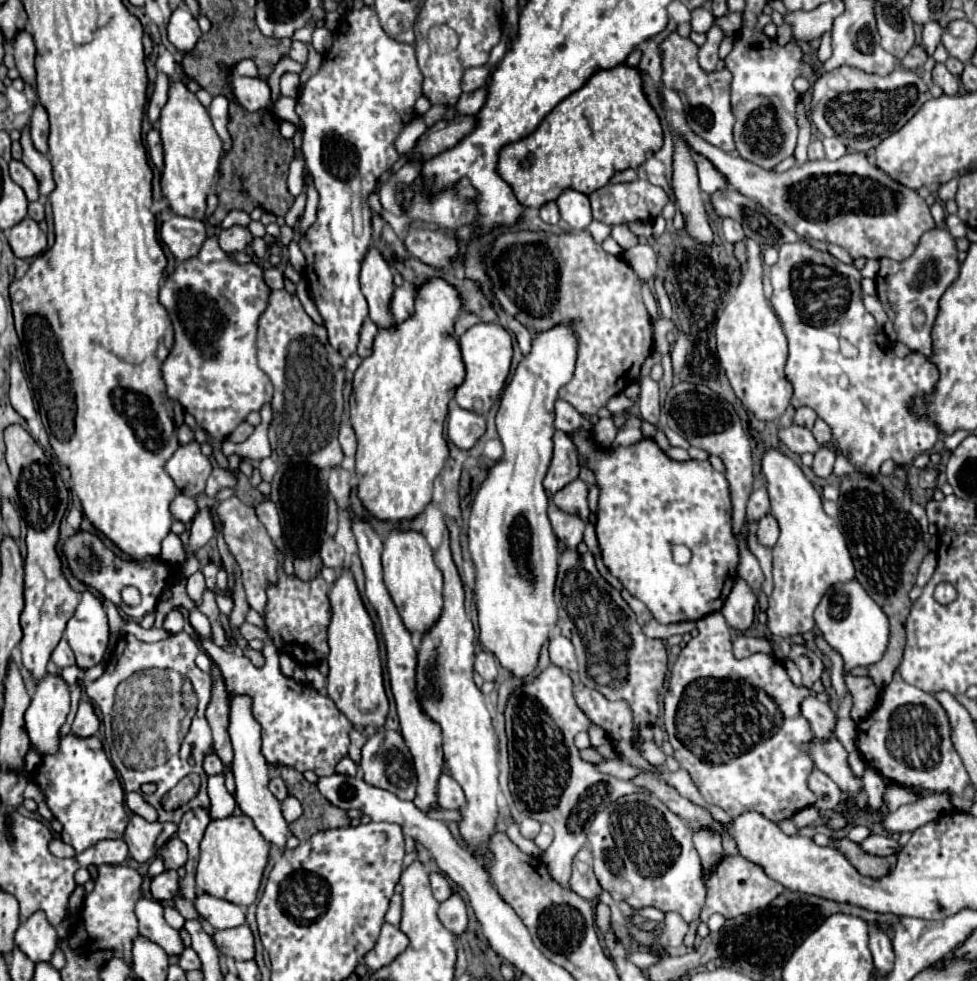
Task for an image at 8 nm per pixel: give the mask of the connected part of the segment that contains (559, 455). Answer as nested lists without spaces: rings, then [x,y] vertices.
[[[557,430],[553,436],[553,442],[555,442],[553,460],[551,460],[551,466],[543,480],[545,490],[551,494],[559,492],[563,486],[567,486],[571,480],[575,480],[579,476],[579,466],[581,466],[579,450],[567,432]]]

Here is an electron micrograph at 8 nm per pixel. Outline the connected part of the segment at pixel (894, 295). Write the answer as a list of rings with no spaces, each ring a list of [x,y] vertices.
[[[933,228],[919,240],[919,246],[911,258],[895,262],[881,258],[881,270],[877,274],[877,296],[883,300],[885,310],[895,324],[897,340],[909,350],[921,352],[925,356],[933,354],[933,324],[939,312],[939,300],[945,290],[959,276],[957,248],[955,240],[947,230]]]

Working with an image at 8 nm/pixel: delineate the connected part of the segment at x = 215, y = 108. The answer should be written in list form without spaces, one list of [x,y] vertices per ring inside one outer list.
[[[215,96],[211,106],[209,106],[209,114],[211,114],[211,122],[215,132],[219,134],[221,142],[223,142],[223,152],[227,154],[231,150],[231,136],[227,132],[227,120],[229,120],[229,98],[227,96]]]

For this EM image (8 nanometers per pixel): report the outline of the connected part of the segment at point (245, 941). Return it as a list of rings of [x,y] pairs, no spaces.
[[[247,924],[229,930],[217,930],[213,940],[223,956],[231,956],[235,960],[251,960],[255,956],[253,934]]]

